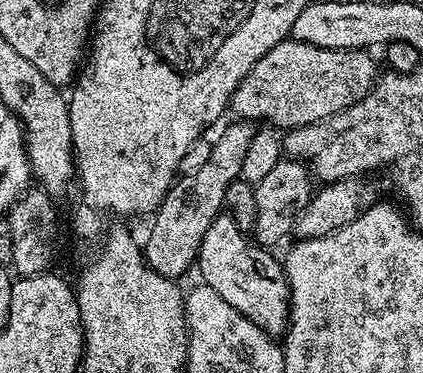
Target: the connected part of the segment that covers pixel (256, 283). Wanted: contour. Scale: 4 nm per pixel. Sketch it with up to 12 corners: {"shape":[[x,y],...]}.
{"shape":[[220,212],[202,281],[267,334],[291,321],[282,261]]}

